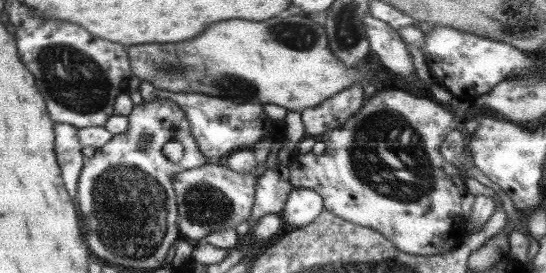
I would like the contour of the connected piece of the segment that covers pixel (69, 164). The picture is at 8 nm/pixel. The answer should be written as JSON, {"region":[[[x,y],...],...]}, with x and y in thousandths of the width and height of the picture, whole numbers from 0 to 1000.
{"region":[[[99,451],[99,564],[108,608],[115,685],[132,733],[141,707],[141,656],[152,604],[148,527],[141,509],[141,469],[123,451]]]}

